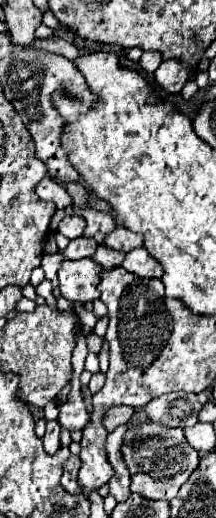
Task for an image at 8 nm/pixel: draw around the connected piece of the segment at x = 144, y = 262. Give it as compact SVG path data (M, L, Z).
M139 247L131 253L127 253L125 261L123 261L123 269L127 269L129 273L135 273L139 277L147 277L147 279L163 277L163 267L151 259L151 255L147 253L145 247Z

